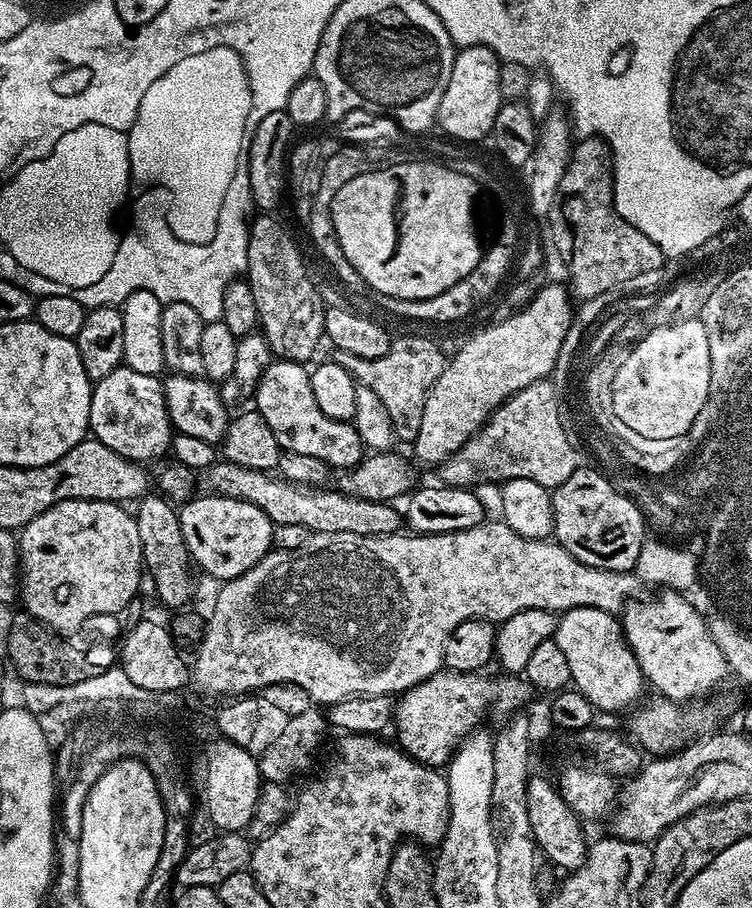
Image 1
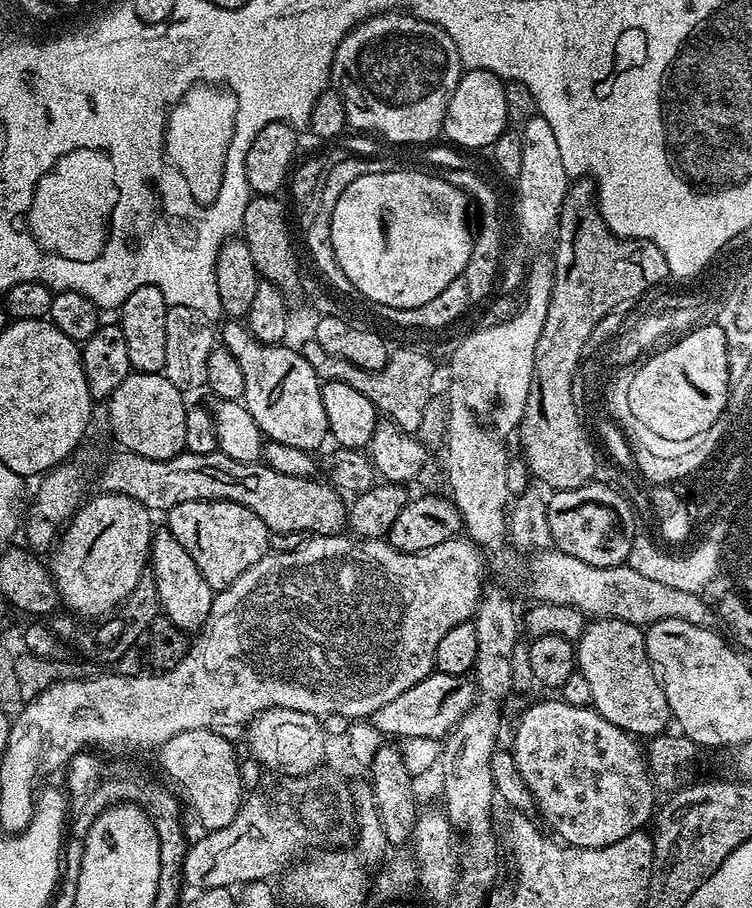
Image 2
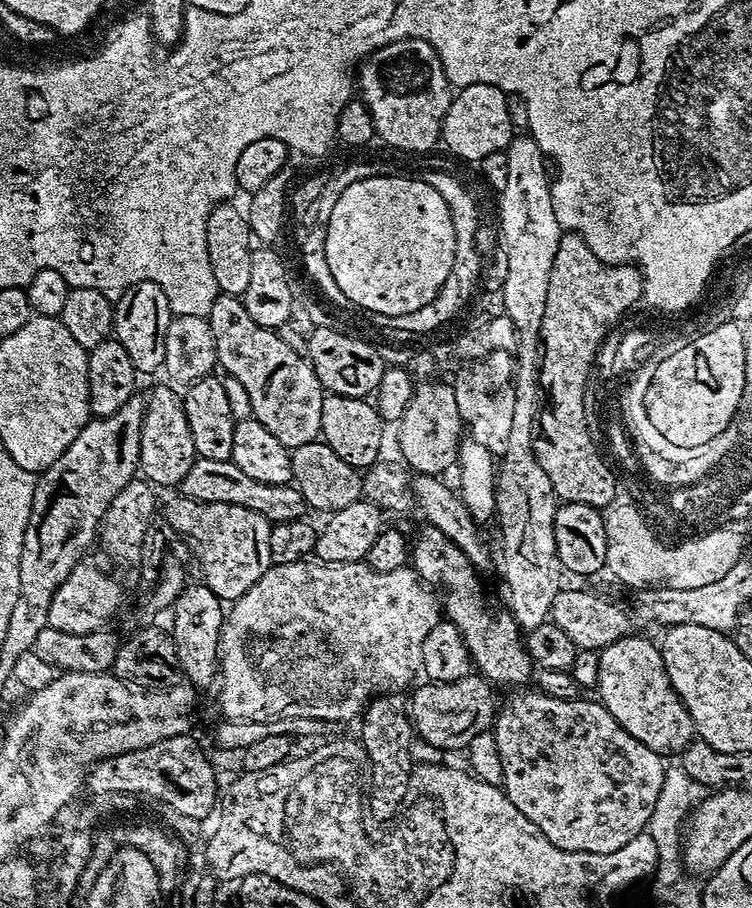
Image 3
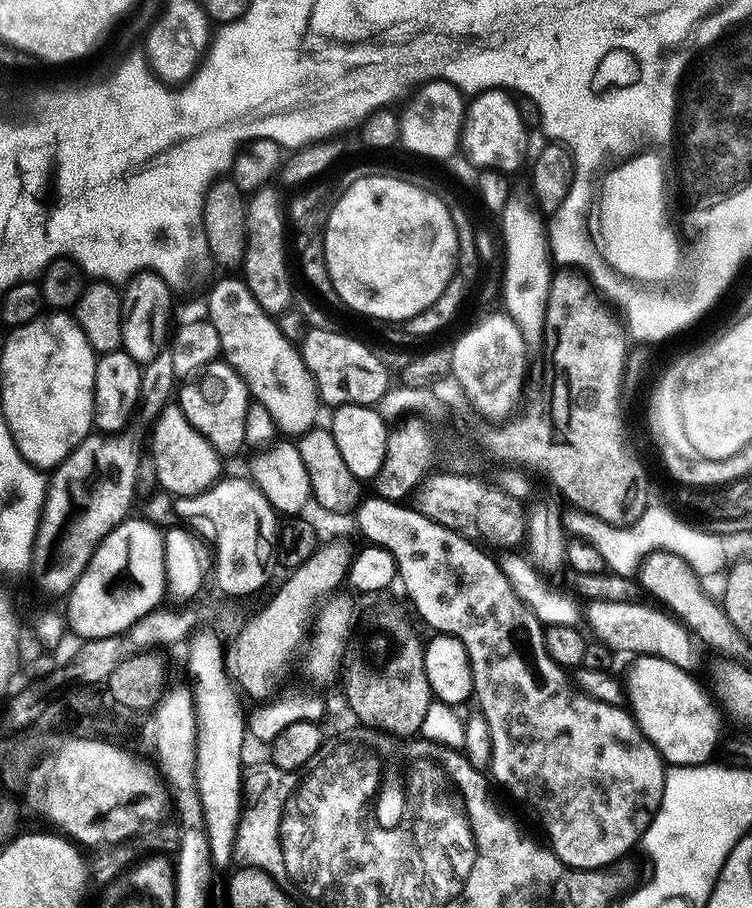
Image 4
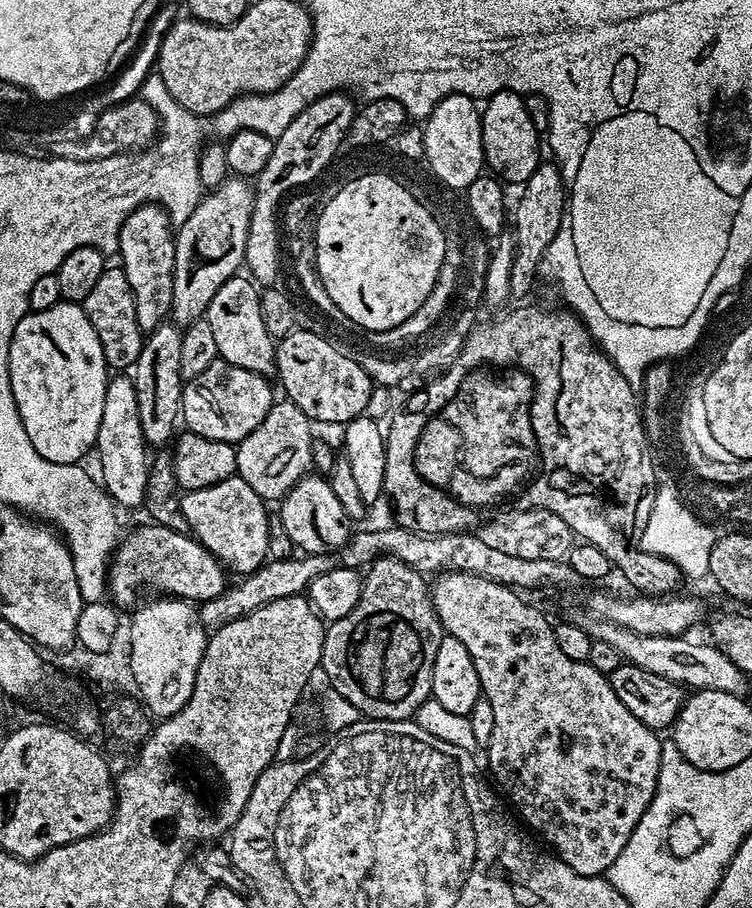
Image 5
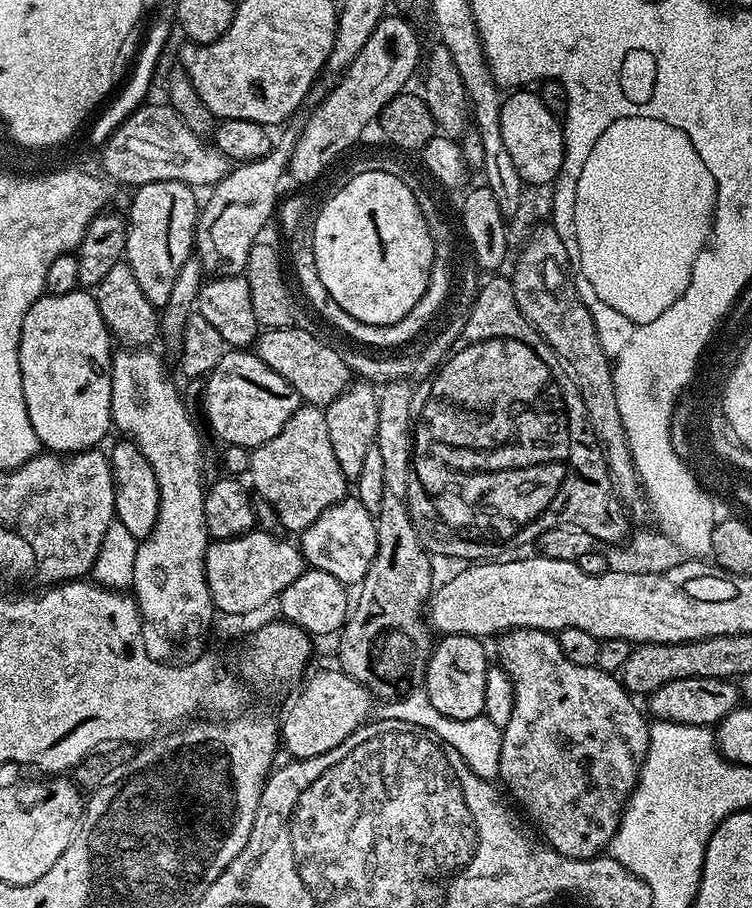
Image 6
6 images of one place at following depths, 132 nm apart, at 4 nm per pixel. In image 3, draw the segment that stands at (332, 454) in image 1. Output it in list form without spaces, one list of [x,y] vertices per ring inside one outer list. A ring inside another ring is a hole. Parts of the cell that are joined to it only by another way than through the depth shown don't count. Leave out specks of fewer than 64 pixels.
[[[217,295],[216,301],[212,303],[208,321],[210,330],[214,330],[216,363],[221,369],[225,368],[223,371],[227,375],[238,378],[238,382],[242,382],[246,395],[250,398],[254,419],[262,422],[262,426],[266,426],[266,430],[270,430],[270,434],[274,434],[274,438],[278,438],[278,442],[282,442],[290,450],[302,446],[303,443],[315,441],[320,436],[322,402],[326,393],[307,359],[290,350],[289,346],[282,342],[276,330],[258,326],[258,322],[254,322],[254,318],[246,314],[243,299]]]

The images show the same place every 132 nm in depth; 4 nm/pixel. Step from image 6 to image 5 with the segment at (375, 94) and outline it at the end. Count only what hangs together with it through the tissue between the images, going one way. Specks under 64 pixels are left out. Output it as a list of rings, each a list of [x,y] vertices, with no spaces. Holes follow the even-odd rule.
[[[351,95],[323,96],[313,104],[305,106],[302,114],[298,114],[298,118],[294,118],[294,122],[290,122],[290,126],[286,126],[286,130],[282,130],[282,134],[273,139],[274,150],[270,153],[270,162],[266,162],[266,166],[262,166],[262,170],[254,177],[253,213],[250,214],[244,264],[247,275],[257,285],[272,286],[277,283],[275,282],[276,275],[280,272],[280,228],[276,225],[276,216],[278,220],[282,212],[282,201],[285,199],[284,192],[291,193],[293,190],[300,190],[311,185],[308,183],[318,179],[323,174],[324,167],[335,158],[340,143],[342,146],[347,141],[348,132],[351,130],[351,120],[355,118],[358,111],[358,104],[355,104],[348,96]]]

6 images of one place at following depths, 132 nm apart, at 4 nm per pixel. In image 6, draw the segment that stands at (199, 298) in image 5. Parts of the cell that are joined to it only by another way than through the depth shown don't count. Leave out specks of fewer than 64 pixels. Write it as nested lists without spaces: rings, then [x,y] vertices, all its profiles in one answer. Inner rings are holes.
[[[272,150],[270,154],[263,156],[260,160],[239,163],[233,167],[227,175],[213,185],[211,196],[208,202],[199,209],[196,221],[196,235],[194,237],[194,250],[200,259],[203,269],[210,274],[217,275],[237,275],[241,273],[247,262],[249,250],[261,237],[260,232],[267,224],[268,220],[275,215],[280,193],[278,188],[282,176],[288,172],[289,158],[282,156]]]

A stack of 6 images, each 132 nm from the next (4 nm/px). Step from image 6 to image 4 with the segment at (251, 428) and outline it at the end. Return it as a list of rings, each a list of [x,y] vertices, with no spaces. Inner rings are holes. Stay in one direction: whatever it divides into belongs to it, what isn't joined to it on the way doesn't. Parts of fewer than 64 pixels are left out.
[[[223,359],[209,364],[195,378],[181,383],[178,388],[178,403],[190,426],[194,426],[194,430],[198,430],[198,434],[202,434],[202,438],[206,438],[206,442],[210,442],[210,446],[214,446],[221,457],[228,458],[239,448],[245,447],[246,410],[250,403],[250,393],[239,374],[225,364]]]

